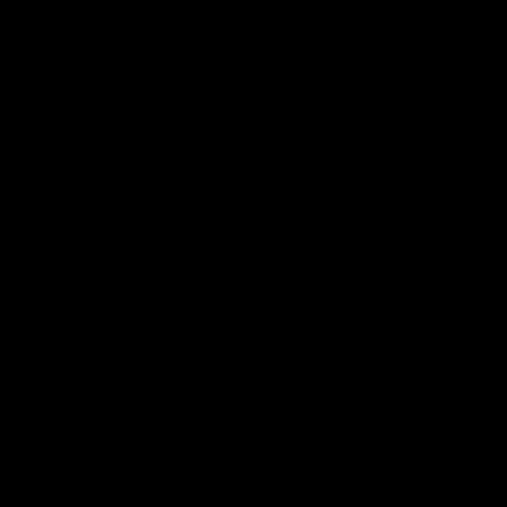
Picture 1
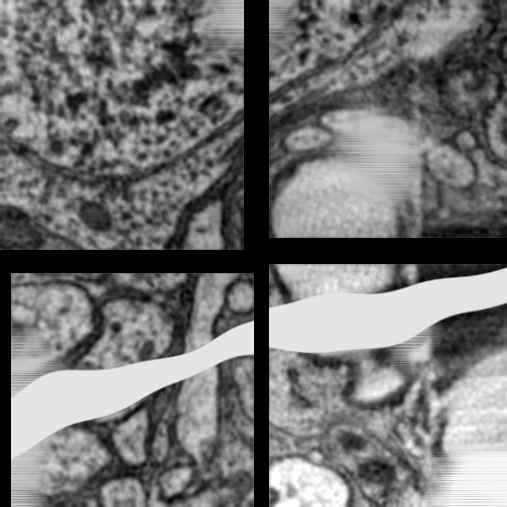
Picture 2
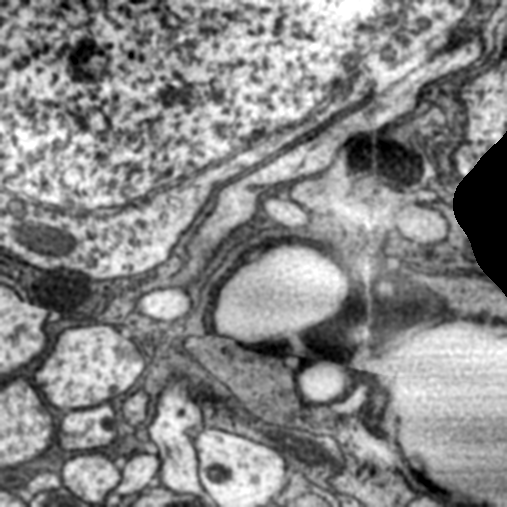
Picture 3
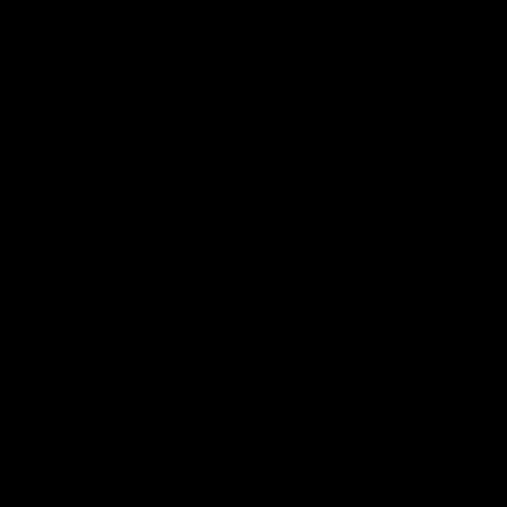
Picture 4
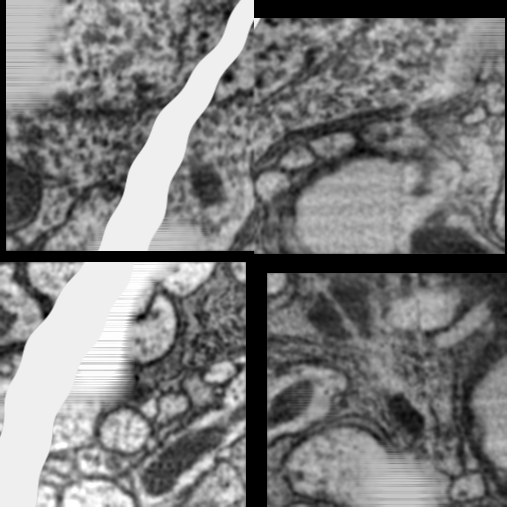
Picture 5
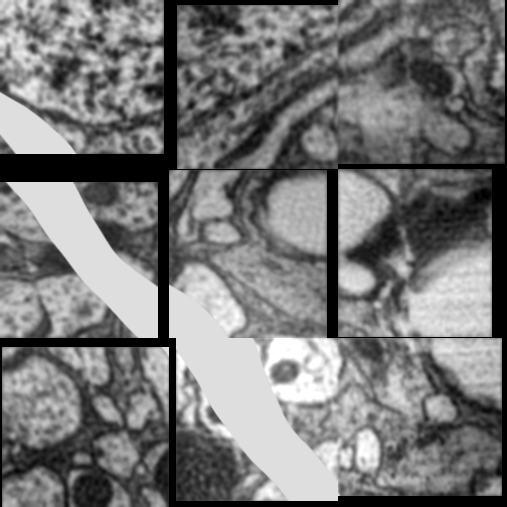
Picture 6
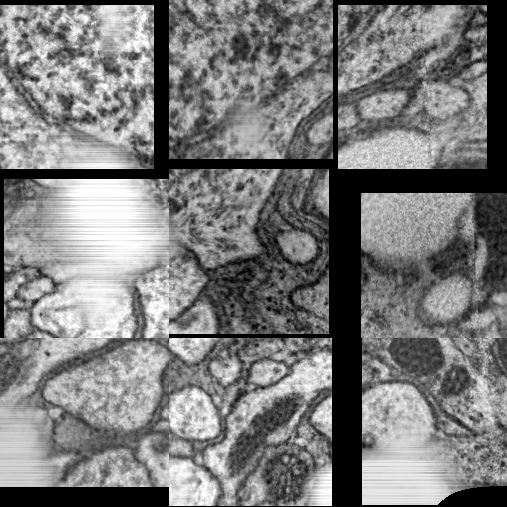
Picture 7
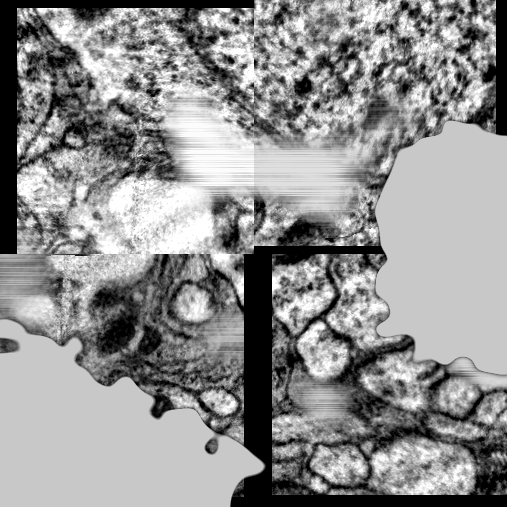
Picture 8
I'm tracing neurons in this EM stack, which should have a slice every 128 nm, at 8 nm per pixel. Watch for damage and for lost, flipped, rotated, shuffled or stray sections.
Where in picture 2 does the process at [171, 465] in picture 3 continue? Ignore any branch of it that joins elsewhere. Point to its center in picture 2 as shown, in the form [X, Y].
[196, 421]

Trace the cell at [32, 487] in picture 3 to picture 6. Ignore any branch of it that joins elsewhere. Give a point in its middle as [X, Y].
[80, 459]

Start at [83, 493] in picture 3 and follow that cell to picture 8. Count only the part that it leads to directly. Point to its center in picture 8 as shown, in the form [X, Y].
[343, 465]

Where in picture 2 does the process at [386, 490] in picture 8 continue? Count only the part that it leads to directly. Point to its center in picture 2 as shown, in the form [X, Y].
[63, 459]

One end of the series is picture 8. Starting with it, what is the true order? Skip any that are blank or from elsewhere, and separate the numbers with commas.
8, 5, 7, 2, 6, 3

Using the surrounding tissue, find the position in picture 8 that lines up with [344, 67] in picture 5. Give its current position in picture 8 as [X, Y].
[211, 102]

